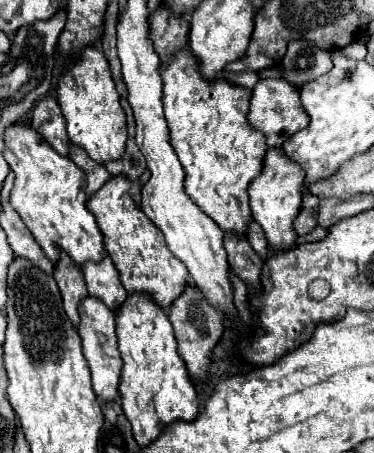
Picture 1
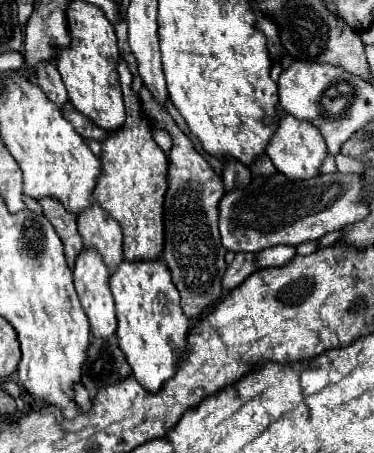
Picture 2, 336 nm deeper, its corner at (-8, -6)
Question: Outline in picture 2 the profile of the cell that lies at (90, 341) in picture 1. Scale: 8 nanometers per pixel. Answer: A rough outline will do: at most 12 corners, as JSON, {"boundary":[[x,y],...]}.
{"boundary":[[84,248],[74,266],[74,286],[98,340],[118,326],[98,252]]}

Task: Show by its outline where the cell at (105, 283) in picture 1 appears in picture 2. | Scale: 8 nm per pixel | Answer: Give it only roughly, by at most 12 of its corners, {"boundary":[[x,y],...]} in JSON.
{"boundary":[[98,206],[78,216],[84,248],[112,270],[120,266],[122,230]]}

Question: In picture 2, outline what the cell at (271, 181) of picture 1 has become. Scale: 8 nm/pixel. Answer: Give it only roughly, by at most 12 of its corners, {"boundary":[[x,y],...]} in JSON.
{"boundary":[[280,120],[266,156],[290,180],[320,176],[326,142],[308,122]]}

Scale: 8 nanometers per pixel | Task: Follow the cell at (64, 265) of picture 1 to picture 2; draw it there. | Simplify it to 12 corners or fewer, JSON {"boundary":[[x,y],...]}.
{"boundary":[[54,198],[40,206],[64,244],[72,270],[84,250],[76,230],[76,216],[68,214]]}

